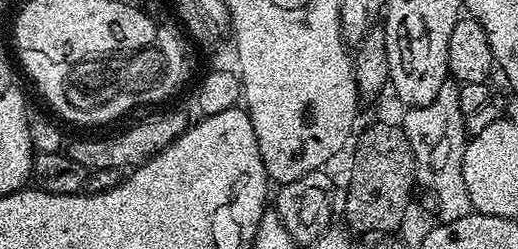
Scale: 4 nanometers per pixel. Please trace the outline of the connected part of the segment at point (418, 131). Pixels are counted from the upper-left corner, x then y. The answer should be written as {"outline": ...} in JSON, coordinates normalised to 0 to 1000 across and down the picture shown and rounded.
{"outline":[[[865,325],[842,373],[842,406],[817,430],[793,430],[782,450],[780,522],[795,582],[803,647],[805,731],[815,735],[840,783],[838,815],[846,827],[846,880],[857,896],[888,888],[915,847],[911,791],[903,791],[903,743],[896,743],[892,651],[896,598],[903,570],[900,466],[888,438],[884,402],[886,337]]]}

